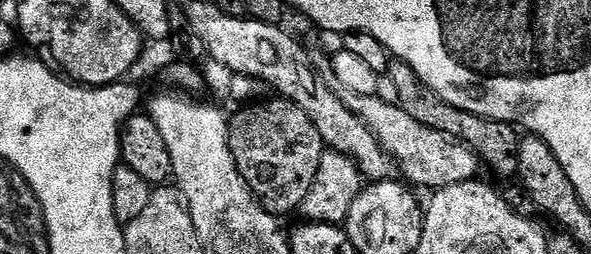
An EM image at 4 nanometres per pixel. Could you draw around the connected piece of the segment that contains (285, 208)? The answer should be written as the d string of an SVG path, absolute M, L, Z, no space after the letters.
M262 99L257 103L247 104L235 117L229 118L230 150L236 159L236 167L240 175L248 183L248 187L258 196L258 202L269 213L283 215L301 210L304 199L308 199L308 191L312 191L312 183L316 183L316 171L320 171L320 159L324 146L320 139L320 131L316 131L316 123L308 119L308 115L299 105L285 99Z

